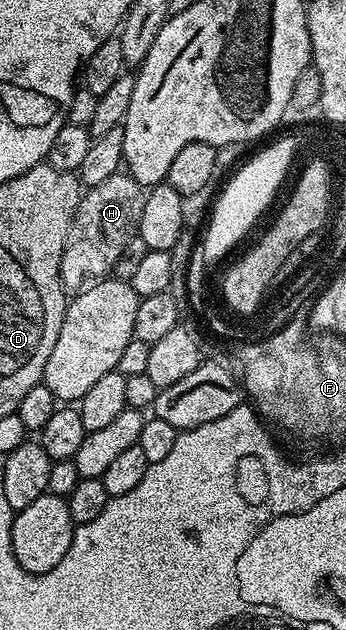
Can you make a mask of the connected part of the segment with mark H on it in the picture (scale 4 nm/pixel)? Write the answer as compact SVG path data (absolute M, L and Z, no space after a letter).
M117 173L106 177L106 181L102 181L102 185L94 185L81 194L80 204L74 213L74 221L70 225L70 233L66 233L66 245L62 249L60 284L64 286L65 292L79 293L85 287L112 275L118 257L122 257L122 249L126 249L126 245L137 234L145 194L145 188L141 187L140 183L134 181L132 176L127 173Z

